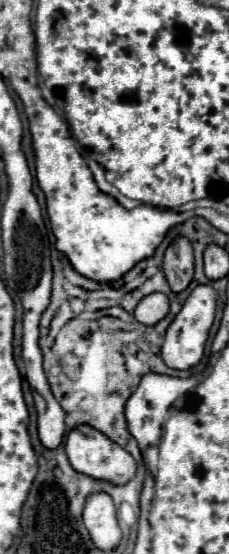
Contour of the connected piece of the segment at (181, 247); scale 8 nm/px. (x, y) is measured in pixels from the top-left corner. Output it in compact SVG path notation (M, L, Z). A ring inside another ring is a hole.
M178 237L164 255L164 273L174 293L184 291L194 277L194 257L188 239Z

